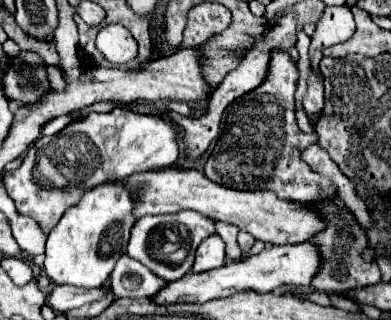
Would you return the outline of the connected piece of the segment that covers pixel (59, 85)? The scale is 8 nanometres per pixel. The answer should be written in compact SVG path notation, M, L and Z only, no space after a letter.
M47 65L46 70L48 71L48 80L52 89L57 92L64 92L66 83L62 78L60 70L51 65Z

